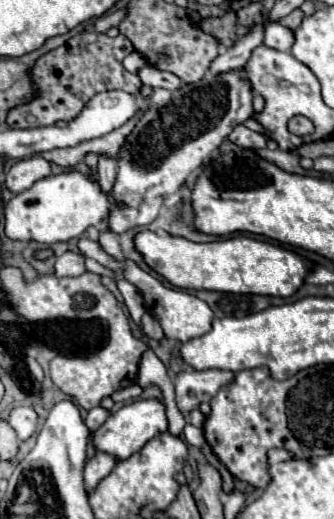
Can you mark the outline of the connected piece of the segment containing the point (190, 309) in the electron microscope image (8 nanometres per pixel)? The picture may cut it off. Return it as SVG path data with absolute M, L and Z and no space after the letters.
M82 237L82 239L78 241L78 249L82 251L82 255L96 259L100 265L122 271L122 273L124 273L124 279L138 287L138 291L140 291L142 297L144 297L146 311L148 311L154 319L160 321L160 327L162 327L166 339L174 339L174 341L182 341L182 343L184 343L184 341L190 341L190 339L200 337L200 335L204 335L204 333L210 331L212 309L210 309L202 299L198 299L196 295L190 295L190 293L180 291L180 289L170 289L170 287L166 287L160 279L152 277L148 271L140 269L140 267L138 267L134 261L130 261L130 259L126 259L126 261L116 261L112 255L108 255L108 253L102 249L102 245L100 245L98 241L92 241L90 237Z

